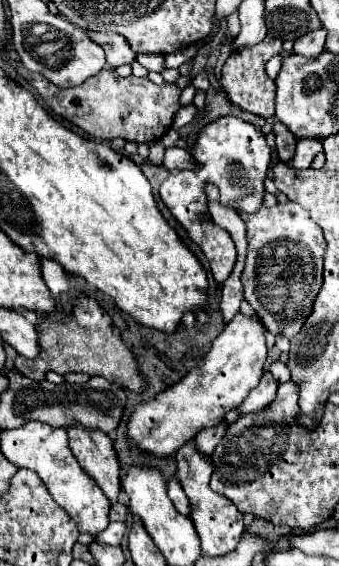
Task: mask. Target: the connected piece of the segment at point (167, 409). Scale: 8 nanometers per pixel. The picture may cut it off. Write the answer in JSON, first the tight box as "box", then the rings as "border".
{"box":[129,313,267,455],"border":[[[237,313],[213,341],[207,357],[191,369],[179,383],[171,385],[155,399],[135,407],[129,419],[129,437],[137,447],[151,455],[173,455],[179,447],[193,441],[197,431],[221,423],[227,411],[237,409],[245,395],[257,387],[267,359],[265,325],[255,315]]]}

